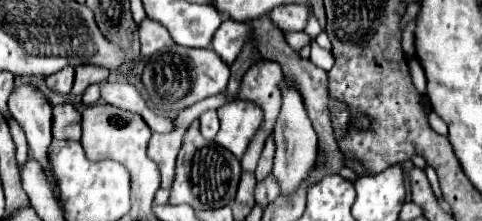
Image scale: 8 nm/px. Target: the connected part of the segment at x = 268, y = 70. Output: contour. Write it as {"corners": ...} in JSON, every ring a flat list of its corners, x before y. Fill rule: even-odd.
{"corners":[[260,61,256,67,250,67,244,75,240,99,248,99,260,103,266,113,266,129,274,129,274,121,280,111,280,89,278,83,282,81,280,63,276,61]]}

